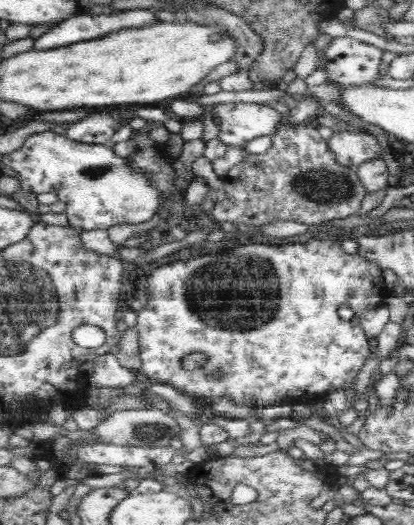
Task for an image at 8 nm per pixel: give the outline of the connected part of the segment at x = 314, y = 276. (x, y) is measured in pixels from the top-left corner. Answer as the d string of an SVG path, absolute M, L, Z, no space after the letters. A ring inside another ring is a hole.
M325 236L311 239L306 243L291 243L289 246L267 246L267 244L243 244L235 246L233 250L219 252L219 254L207 254L207 256L197 256L187 261L175 261L161 265L149 274L147 282L147 303L136 312L136 327L140 336L140 357L142 358L141 373L145 377L156 378L159 382L169 383L180 391L210 401L214 398L227 396L231 402L239 405L250 405L260 408L269 405L279 405L285 398L301 398L307 394L326 394L339 389L349 390L355 372L361 368L365 358L369 356L369 337L363 332L359 324L359 316L365 308L377 307L385 304L386 297L390 290L384 284L383 269L376 263L370 262L358 254L348 254L341 247L340 242L331 241ZM341 306L350 306L353 310L353 317L347 321L341 319L337 310ZM189 354L203 354L207 361L202 367L189 370L183 366L185 356ZM213 366L224 368L222 379L211 379L207 377L207 370Z

